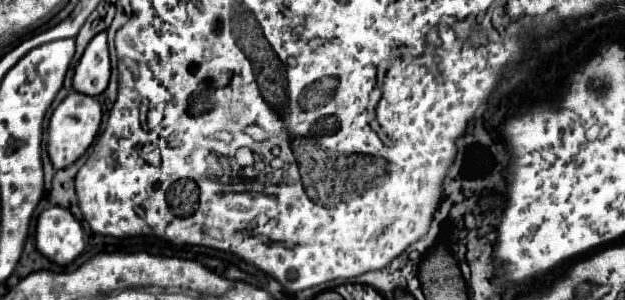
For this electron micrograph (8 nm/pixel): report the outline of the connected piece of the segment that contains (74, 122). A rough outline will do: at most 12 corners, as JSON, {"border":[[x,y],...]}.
{"border":[[70,92],[52,112],[48,156],[76,162],[94,142],[100,102]]}

